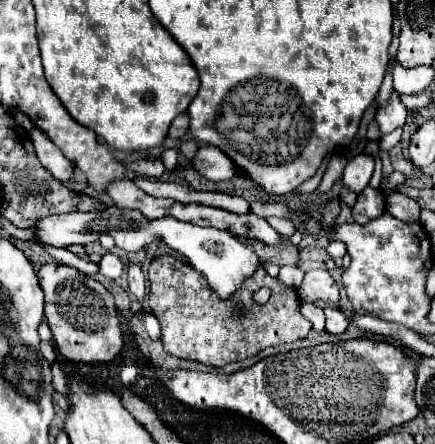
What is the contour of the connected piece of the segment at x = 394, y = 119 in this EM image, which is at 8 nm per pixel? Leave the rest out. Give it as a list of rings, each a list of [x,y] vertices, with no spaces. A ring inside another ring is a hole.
[[[392,92],[390,102],[384,108],[380,108],[380,112],[376,114],[376,122],[380,126],[380,134],[386,136],[386,134],[394,132],[398,126],[402,126],[406,122],[406,116],[408,116],[408,110],[400,104],[398,94]]]

